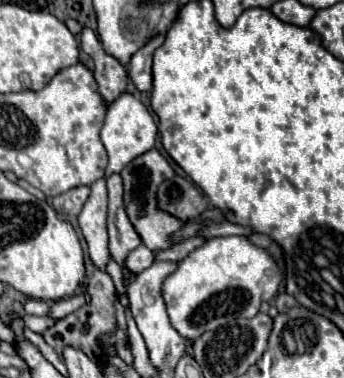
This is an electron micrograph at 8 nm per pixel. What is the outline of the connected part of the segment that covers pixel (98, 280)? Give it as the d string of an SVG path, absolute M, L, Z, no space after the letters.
M96 270L92 274L92 280L88 282L88 288L86 288L92 296L92 304L86 304L82 306L80 310L72 312L70 316L58 320L50 330L44 332L44 340L54 346L54 350L60 354L64 346L72 344L74 348L80 348L84 354L88 354L92 360L98 360L100 358L100 352L96 348L96 336L104 334L104 332L114 332L116 330L116 316L114 316L114 296L116 296L116 288L114 288L114 282L110 278L108 272L104 270Z

